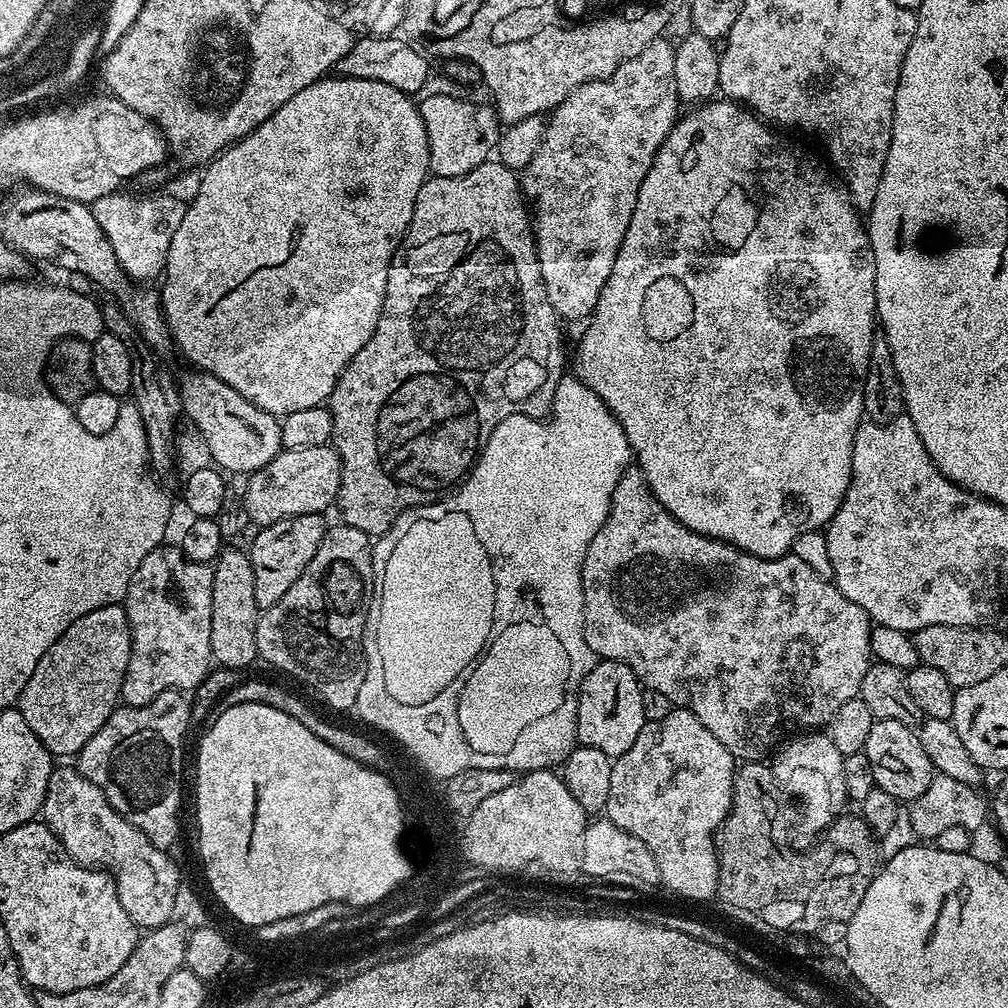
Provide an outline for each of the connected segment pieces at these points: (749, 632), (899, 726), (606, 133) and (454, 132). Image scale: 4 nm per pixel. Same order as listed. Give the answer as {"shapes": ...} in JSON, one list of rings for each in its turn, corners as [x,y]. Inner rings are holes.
{"shapes":[[[[636,466],[629,467],[621,478],[612,495],[612,509],[608,512],[608,518],[592,540],[584,559],[584,637],[590,650],[597,657],[617,660],[630,666],[644,688],[659,690],[672,700],[673,705],[689,708],[700,719],[702,726],[706,726],[706,730],[710,730],[710,734],[714,734],[714,738],[718,738],[718,742],[722,742],[722,746],[726,746],[730,754],[737,758],[744,758],[747,754],[748,736],[768,736],[780,727],[816,730],[819,724],[820,727],[827,725],[838,706],[853,699],[860,691],[862,678],[866,678],[866,670],[874,660],[872,629],[867,614],[858,605],[842,595],[832,580],[823,580],[814,574],[814,570],[810,570],[810,566],[806,566],[806,562],[798,557],[785,554],[777,560],[761,560],[721,540],[691,532],[658,502],[644,481],[644,473]]],[[[876,720],[863,751],[872,763],[877,788],[892,794],[899,802],[911,802],[926,794],[934,769],[919,735],[909,725],[893,720]]],[[[657,38],[642,50],[640,56],[627,60],[609,80],[595,80],[589,84],[575,88],[568,98],[561,102],[551,113],[544,130],[544,140],[540,143],[540,148],[534,154],[534,158],[529,162],[528,167],[522,172],[522,188],[529,197],[536,196],[536,212],[534,208],[534,235],[536,237],[536,253],[540,259],[540,273],[542,282],[546,286],[546,294],[550,298],[550,306],[554,306],[557,317],[561,321],[580,320],[591,317],[593,310],[596,309],[598,298],[602,294],[602,286],[610,278],[610,270],[616,261],[618,250],[624,241],[626,230],[630,226],[630,218],[634,214],[634,206],[638,198],[638,190],[650,170],[650,166],[656,157],[656,151],[664,145],[664,139],[672,132],[672,125],[678,119],[678,101],[676,99],[676,83],[674,82],[674,58],[676,53],[673,45],[667,44],[667,39]]],[[[428,96],[418,104],[428,130],[428,162],[438,176],[461,176],[493,155],[498,144],[498,116],[491,107],[467,104],[452,96]]]]}

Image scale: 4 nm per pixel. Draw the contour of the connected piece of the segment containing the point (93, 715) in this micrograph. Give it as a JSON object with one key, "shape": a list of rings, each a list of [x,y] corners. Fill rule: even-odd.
{"shape":[[[123,603],[107,604],[98,610],[94,610],[90,614],[86,614],[82,618],[78,618],[70,627],[62,634],[62,638],[58,638],[58,642],[54,642],[54,646],[50,646],[50,650],[46,650],[46,654],[42,654],[42,662],[38,662],[38,666],[34,666],[34,674],[30,674],[30,682],[26,682],[26,690],[22,690],[18,701],[18,710],[26,718],[26,722],[30,726],[30,730],[34,730],[34,734],[38,734],[38,738],[53,757],[60,756],[75,757],[82,750],[82,746],[86,746],[86,742],[90,742],[90,738],[94,738],[94,734],[98,734],[98,730],[102,730],[102,726],[110,718],[110,714],[115,712],[121,703],[122,697],[120,691],[124,685],[124,675],[128,669],[130,656],[132,654],[132,627],[128,625],[128,615],[124,612]]]}

